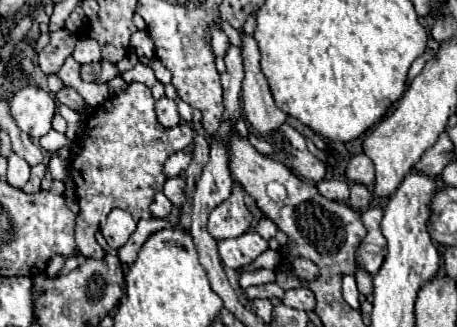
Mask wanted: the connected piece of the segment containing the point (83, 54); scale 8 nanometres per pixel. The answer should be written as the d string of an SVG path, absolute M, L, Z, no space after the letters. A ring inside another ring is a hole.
M80 36L74 48L74 60L80 64L88 64L88 62L100 62L100 46L98 42L94 42L94 38L90 36Z

